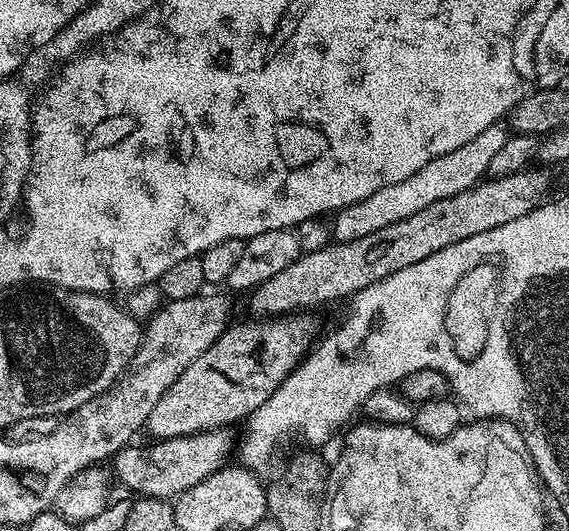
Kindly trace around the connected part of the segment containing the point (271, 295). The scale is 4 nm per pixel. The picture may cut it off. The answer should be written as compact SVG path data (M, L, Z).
M526 168L519 173L487 177L476 186L467 188L456 196L448 196L444 200L436 200L436 204L428 204L428 208L420 208L420 212L412 212L412 216L396 220L392 224L384 224L384 228L376 228L376 232L368 232L368 236L360 236L347 242L335 241L316 252L302 252L296 261L289 264L276 276L264 280L258 287L249 291L250 310L255 319L265 320L271 316L293 314L295 312L314 312L317 306L326 306L329 302L349 300L355 294L400 272L400 268L408 268L428 256L432 252L440 252L440 248L448 248L448 244L456 244L460 240L468 240L468 236L480 236L484 232L492 232L492 228L500 228L500 224L508 224L508 220L520 220L520 216L528 216L543 205L546 193L550 190L549 169L532 170Z

